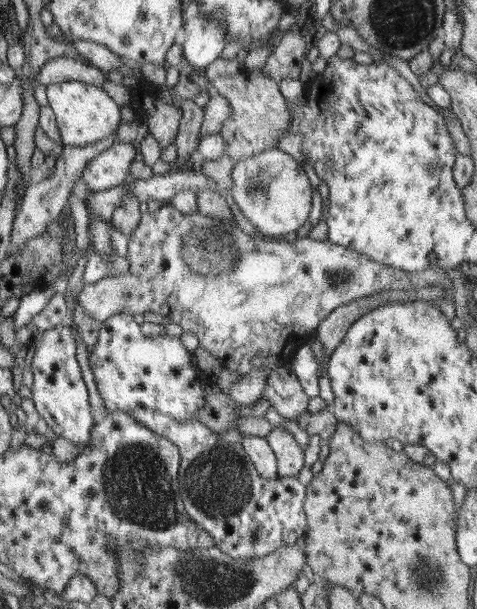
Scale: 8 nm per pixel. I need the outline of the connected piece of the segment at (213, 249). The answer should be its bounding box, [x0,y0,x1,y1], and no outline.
[78,202,419,422]

